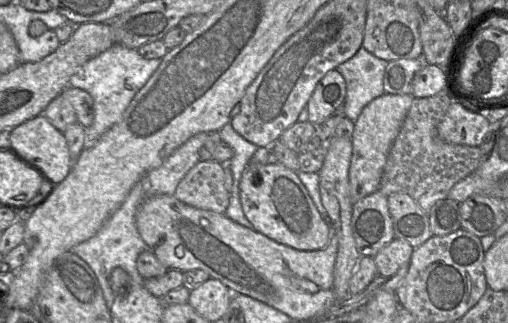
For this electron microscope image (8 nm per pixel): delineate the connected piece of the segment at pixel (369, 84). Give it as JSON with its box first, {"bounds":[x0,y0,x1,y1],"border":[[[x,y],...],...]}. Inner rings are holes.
{"bounds":[336,46,387,123],"border":[[[361,46],[352,58],[336,68],[346,82],[342,111],[353,123],[366,105],[385,93],[383,79],[387,63]]]}

